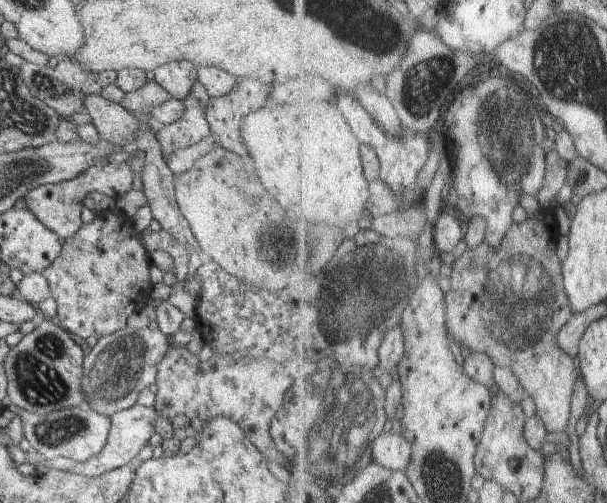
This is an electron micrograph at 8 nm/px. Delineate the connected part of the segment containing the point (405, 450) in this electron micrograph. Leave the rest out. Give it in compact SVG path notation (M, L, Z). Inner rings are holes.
M399 429L382 433L376 439L375 461L391 470L407 472L414 452L414 444Z

